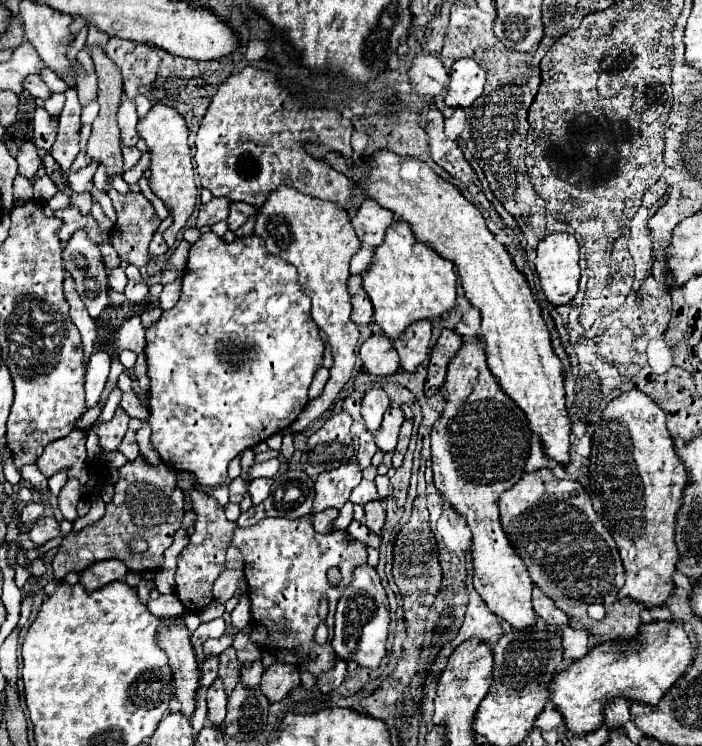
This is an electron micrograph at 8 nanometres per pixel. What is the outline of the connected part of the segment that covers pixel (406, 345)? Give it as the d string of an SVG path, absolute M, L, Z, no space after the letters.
M417 321L411 327L405 329L405 333L393 341L395 351L399 353L401 369L407 373L415 373L417 367L425 361L429 353L429 341L431 341L431 323L429 321Z

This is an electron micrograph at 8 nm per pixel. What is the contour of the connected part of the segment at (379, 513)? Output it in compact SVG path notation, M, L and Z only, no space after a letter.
M379 501L365 505L365 525L369 527L369 531L381 535L383 527L385 527L385 519L387 519L387 513Z

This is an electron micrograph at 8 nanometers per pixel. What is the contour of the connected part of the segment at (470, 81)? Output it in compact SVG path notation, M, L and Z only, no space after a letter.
M459 59L451 67L451 81L445 103L451 107L469 107L485 87L485 69L473 59Z

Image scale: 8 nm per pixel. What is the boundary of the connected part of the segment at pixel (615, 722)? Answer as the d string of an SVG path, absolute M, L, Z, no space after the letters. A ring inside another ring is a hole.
M615 697L605 705L605 725L609 729L619 729L629 719L631 719L631 713L629 713L629 701L627 699Z

